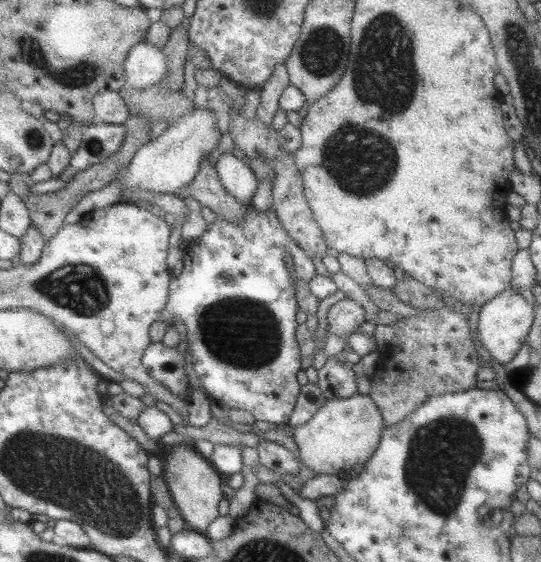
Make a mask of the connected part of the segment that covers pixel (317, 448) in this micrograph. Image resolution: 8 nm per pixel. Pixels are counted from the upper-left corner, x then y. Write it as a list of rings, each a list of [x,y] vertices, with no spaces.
[[[355,393],[348,398],[325,400],[325,404],[316,410],[308,422],[291,428],[293,440],[298,450],[298,456],[296,457],[298,462],[310,467],[316,474],[336,475],[342,468],[350,468],[352,470],[352,465],[364,464],[364,461],[370,457],[378,446],[381,431],[384,427],[381,415],[374,402],[367,395]]]

